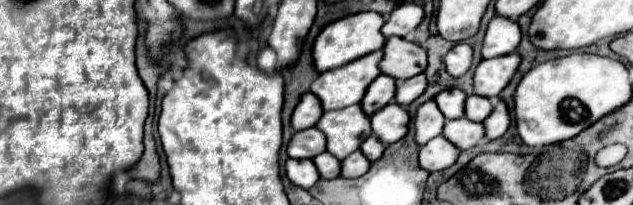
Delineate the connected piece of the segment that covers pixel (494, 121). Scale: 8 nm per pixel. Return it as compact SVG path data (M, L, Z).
M502 99L494 101L494 111L484 121L486 125L486 139L498 139L502 137L510 127L510 111Z

